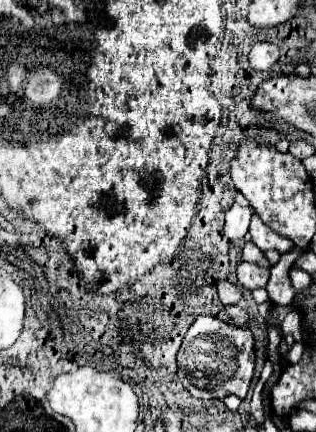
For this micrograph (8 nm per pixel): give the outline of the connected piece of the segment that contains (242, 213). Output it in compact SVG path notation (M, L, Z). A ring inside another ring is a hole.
M232 205L226 211L226 223L224 223L224 233L230 241L242 239L248 233L248 225L250 225L250 215L252 209L250 207L240 207L240 205Z

